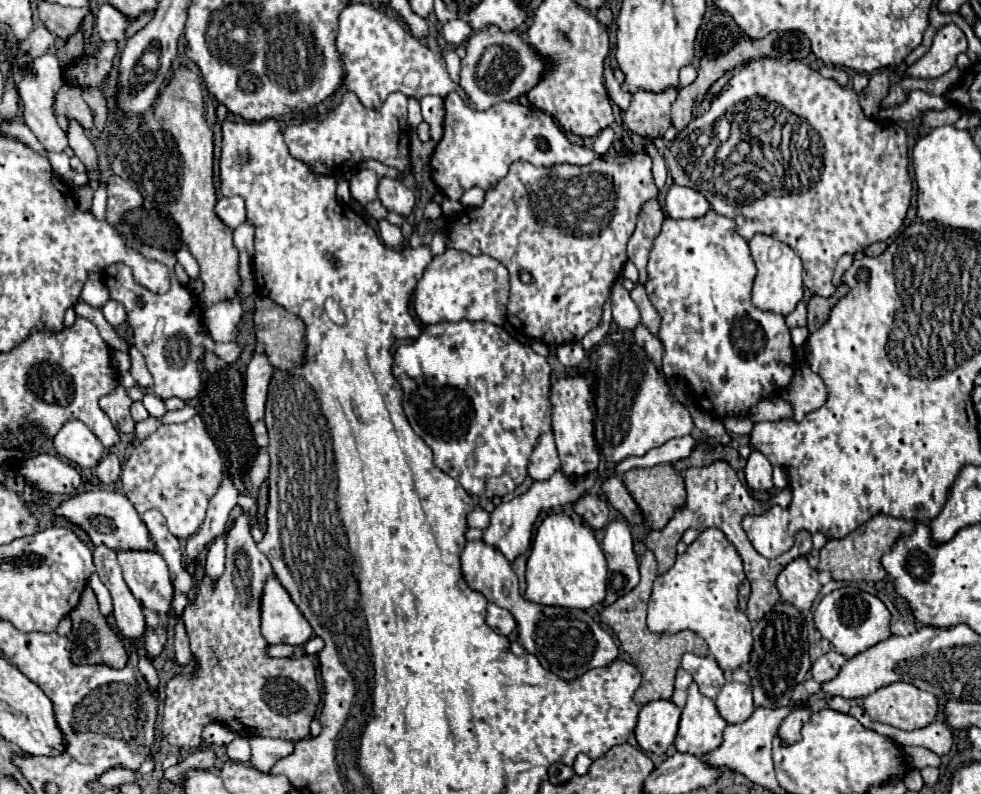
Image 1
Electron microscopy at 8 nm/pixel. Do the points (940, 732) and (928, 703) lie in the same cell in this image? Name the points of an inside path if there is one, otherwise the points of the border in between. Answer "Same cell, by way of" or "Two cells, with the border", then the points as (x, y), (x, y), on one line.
Two cells, with the border (864, 707), (867, 714), (873, 720), (906, 731), (926, 728), (939, 717)

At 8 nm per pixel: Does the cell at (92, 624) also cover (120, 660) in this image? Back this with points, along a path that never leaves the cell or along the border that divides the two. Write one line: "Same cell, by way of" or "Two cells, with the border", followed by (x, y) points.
Same cell, by way of (105, 638)

